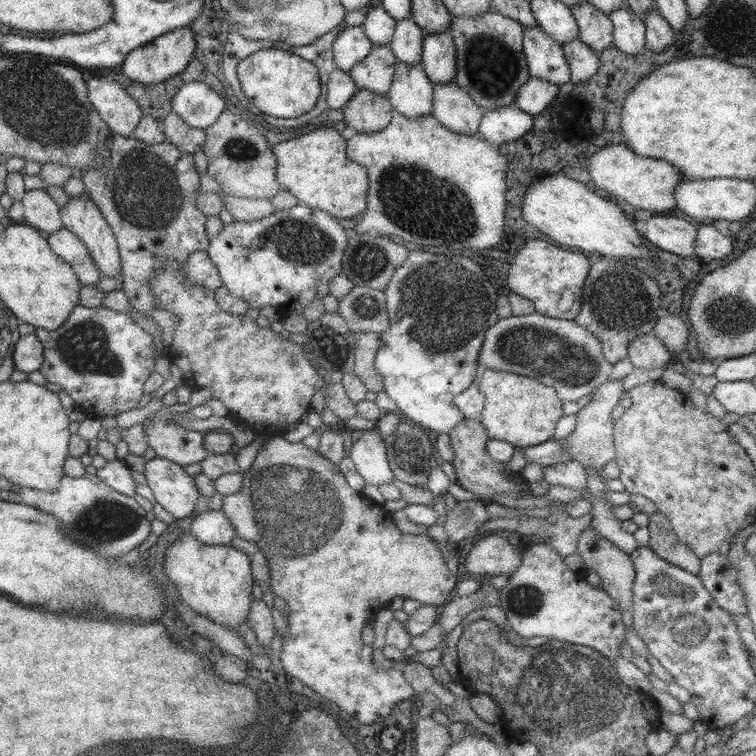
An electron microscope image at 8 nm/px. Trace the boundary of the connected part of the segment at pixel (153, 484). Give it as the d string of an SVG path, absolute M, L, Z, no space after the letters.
M156 456L146 462L144 475L154 493L154 502L158 502L174 518L186 518L196 510L200 490L194 476L188 474L185 467Z

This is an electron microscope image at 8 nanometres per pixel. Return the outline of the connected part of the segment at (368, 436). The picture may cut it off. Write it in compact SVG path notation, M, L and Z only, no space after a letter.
M376 427L362 430L360 439L352 443L349 458L366 483L379 487L380 484L394 482L395 476L390 468L386 444Z

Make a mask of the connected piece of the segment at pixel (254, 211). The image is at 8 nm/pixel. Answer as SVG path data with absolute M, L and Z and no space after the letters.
M221 193L220 197L224 209L228 210L236 221L256 221L277 211L270 199L240 198L225 193Z

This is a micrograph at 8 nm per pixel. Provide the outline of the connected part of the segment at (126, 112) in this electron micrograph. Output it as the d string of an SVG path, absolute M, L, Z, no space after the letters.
M87 78L90 103L116 135L130 137L143 118L138 102L117 81Z

